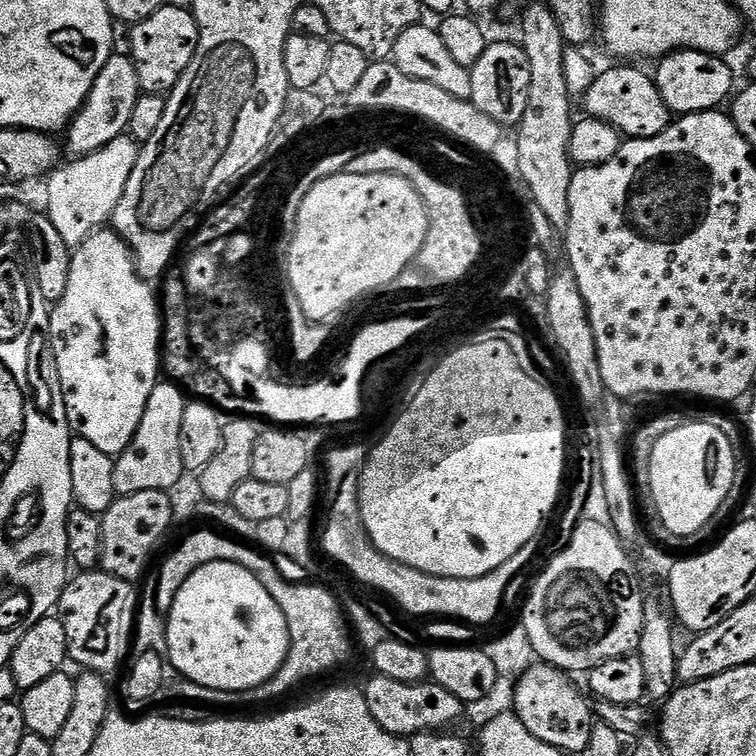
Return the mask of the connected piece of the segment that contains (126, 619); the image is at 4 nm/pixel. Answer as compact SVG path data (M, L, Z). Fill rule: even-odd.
M84 570L76 575L64 585L58 605L58 615L66 630L68 655L71 663L81 664L81 669L109 674L123 660L125 663L129 655L138 619L138 592L129 581L103 570Z

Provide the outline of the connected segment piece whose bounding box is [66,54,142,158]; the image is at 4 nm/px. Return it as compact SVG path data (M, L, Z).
M113 54L102 66L86 102L67 125L68 148L73 157L89 156L102 146L114 142L114 138L125 135L130 122L130 114L134 114L134 106L142 94L140 79L131 55Z

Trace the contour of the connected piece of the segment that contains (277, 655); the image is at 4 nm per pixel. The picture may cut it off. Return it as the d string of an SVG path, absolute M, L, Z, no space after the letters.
M225 560L203 564L186 578L182 590L178 590L166 612L167 636L167 663L169 660L187 683L197 689L208 688L209 693L246 692L261 687L283 666L291 644L286 618L278 602L270 598L264 583L250 570Z

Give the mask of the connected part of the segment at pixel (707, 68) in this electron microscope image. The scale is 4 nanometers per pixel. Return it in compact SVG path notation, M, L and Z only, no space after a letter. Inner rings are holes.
M689 48L668 53L657 63L660 65L657 66L656 72L654 71L656 89L658 94L662 94L662 102L666 102L666 106L673 114L679 114L680 116L719 109L721 107L720 103L724 99L727 101L734 92L734 87L732 88L732 68L726 61L727 59L719 56L711 56L705 52L695 52Z

